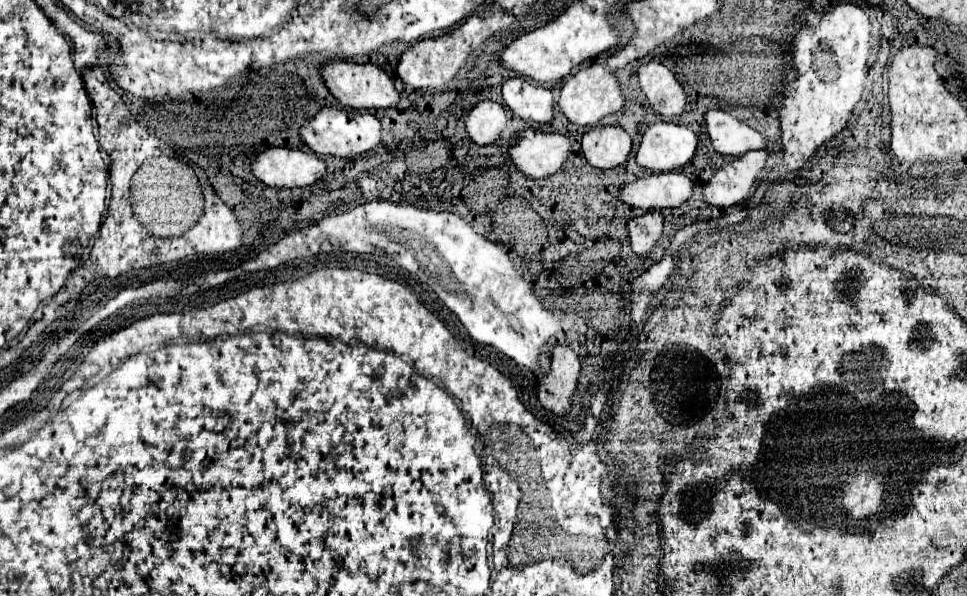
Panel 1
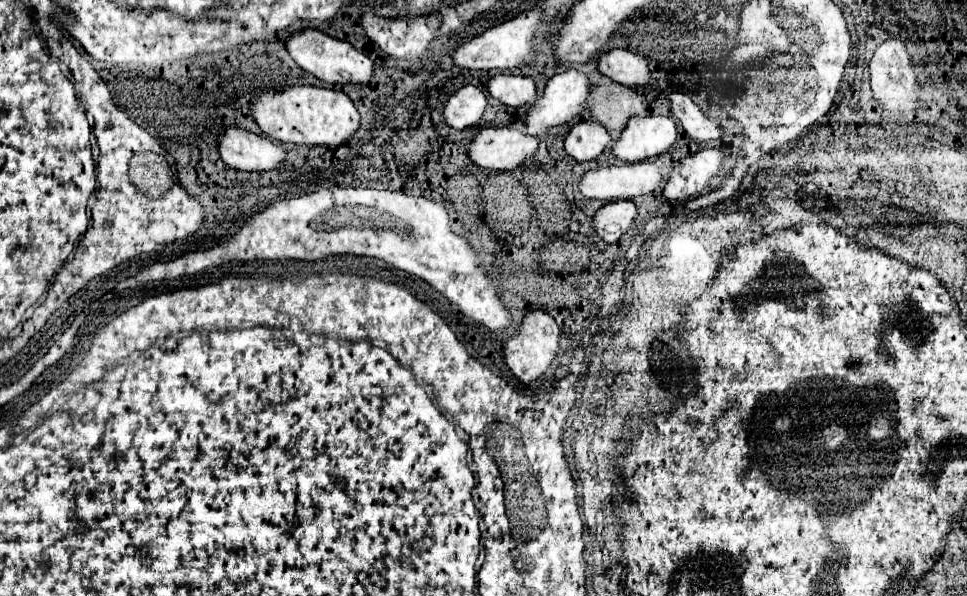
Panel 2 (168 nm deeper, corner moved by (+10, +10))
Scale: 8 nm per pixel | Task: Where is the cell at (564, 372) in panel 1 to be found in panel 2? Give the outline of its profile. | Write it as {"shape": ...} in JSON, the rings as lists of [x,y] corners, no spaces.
{"shape":[[[533,310],[523,318],[521,330],[515,332],[507,342],[505,342],[505,362],[511,368],[511,372],[523,382],[523,384],[531,384],[535,382],[541,374],[545,374],[545,370],[553,364],[553,360],[559,354],[559,340],[561,340],[561,332],[557,322],[553,320],[553,316],[549,316],[547,312],[541,310]]]}

